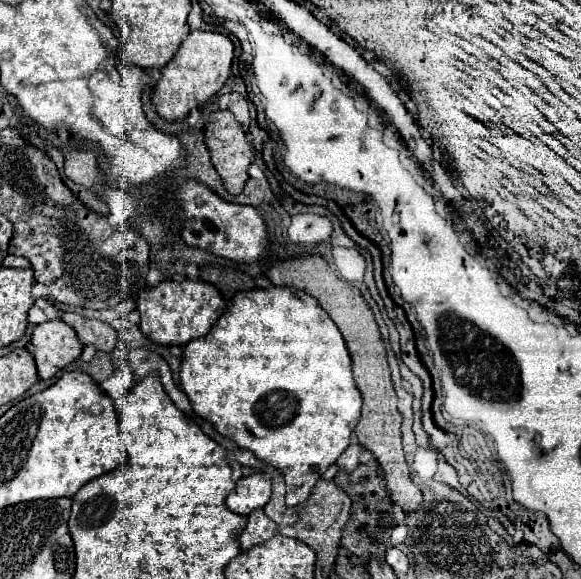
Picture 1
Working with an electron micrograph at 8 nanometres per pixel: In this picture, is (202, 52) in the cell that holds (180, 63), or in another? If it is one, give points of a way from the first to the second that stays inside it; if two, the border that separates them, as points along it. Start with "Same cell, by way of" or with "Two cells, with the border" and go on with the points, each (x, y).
Same cell, by way of (192, 55)

